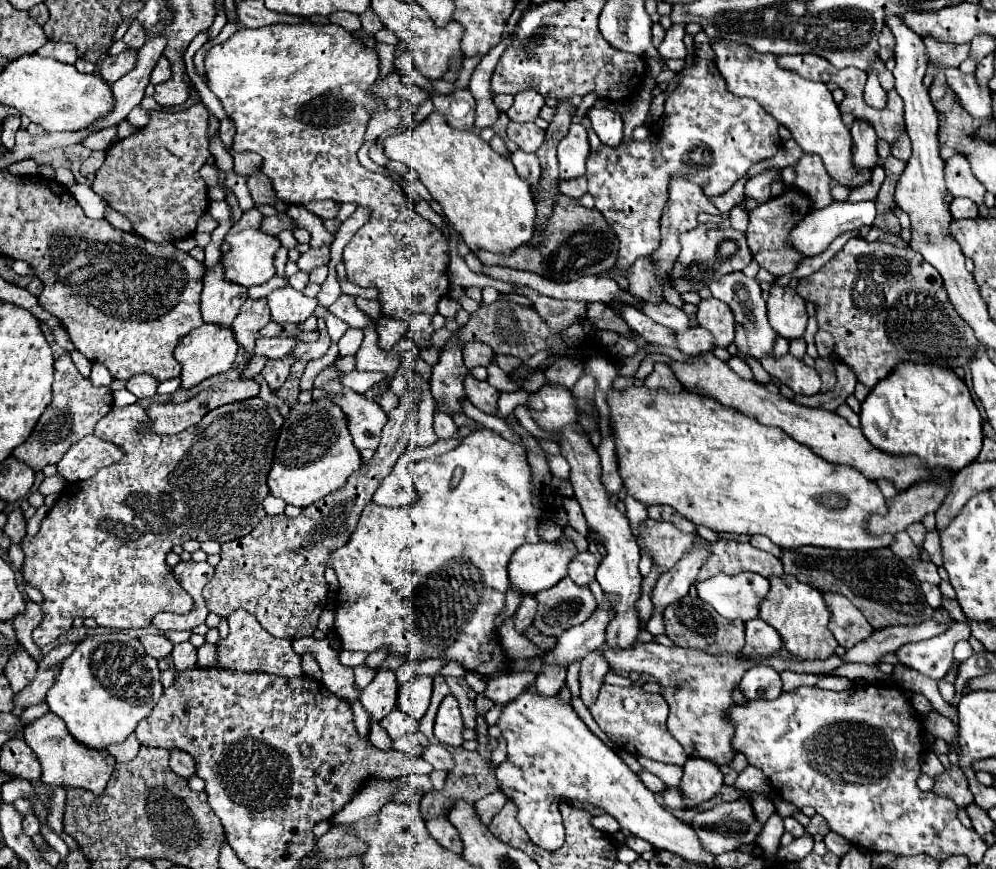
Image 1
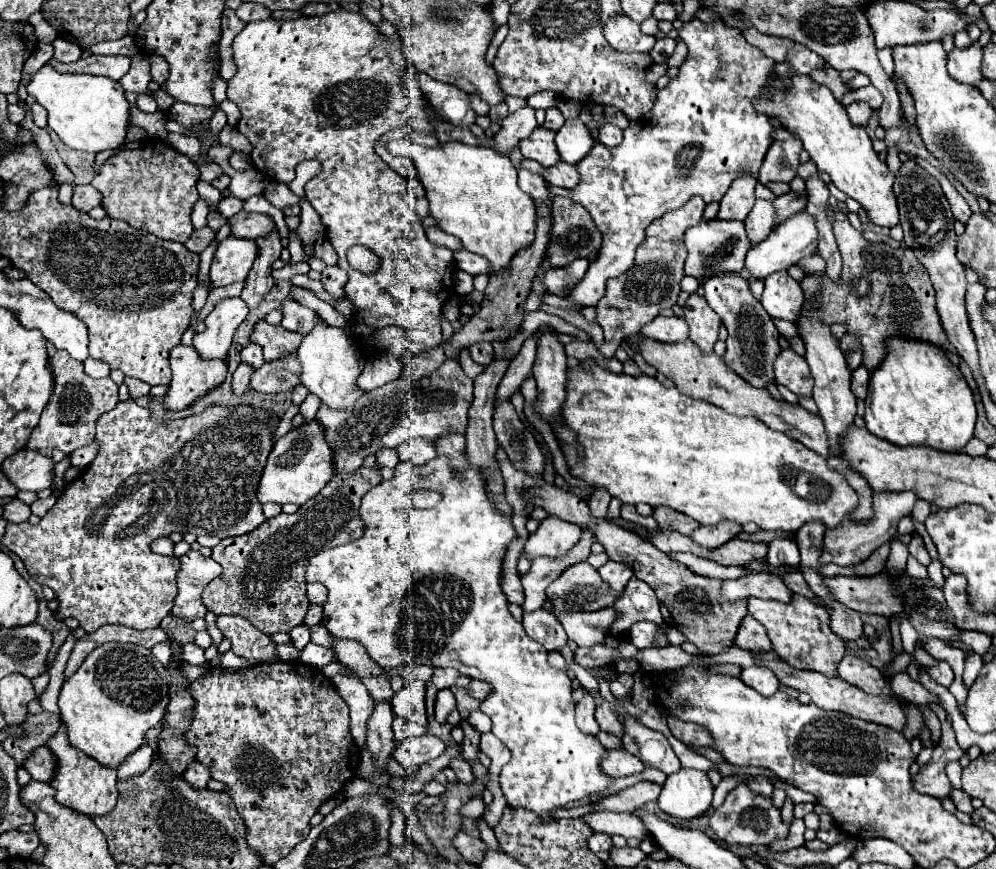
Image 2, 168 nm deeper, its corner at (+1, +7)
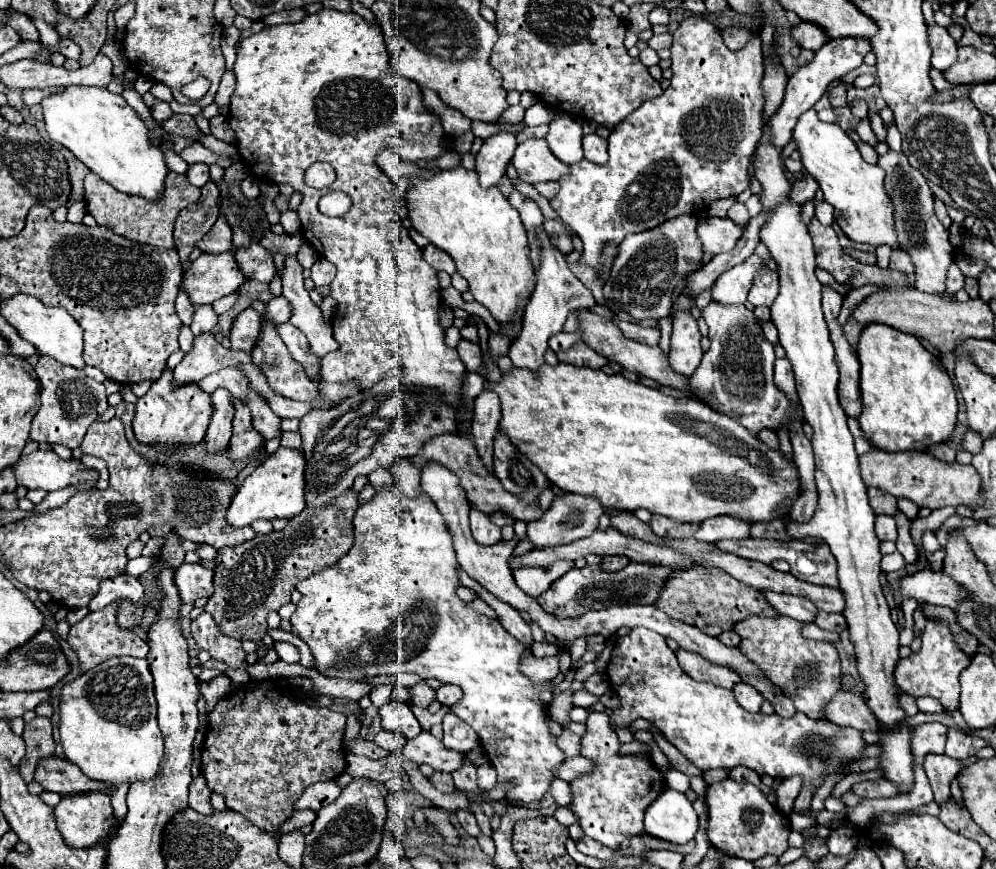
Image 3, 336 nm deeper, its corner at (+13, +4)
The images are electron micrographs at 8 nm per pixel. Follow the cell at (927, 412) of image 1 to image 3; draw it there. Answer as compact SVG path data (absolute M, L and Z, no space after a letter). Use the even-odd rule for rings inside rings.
M872 323L860 335L858 361L862 365L862 413L858 423L870 445L882 451L926 451L930 445L944 443L952 437L958 415L952 379L940 359L928 353L916 337Z

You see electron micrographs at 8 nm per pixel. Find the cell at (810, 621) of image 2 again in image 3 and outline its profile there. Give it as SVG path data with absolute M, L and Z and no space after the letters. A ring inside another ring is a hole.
M752 615L734 625L734 631L742 637L740 649L748 659L756 661L764 673L768 673L770 681L778 685L784 695L792 697L794 707L812 719L824 719L822 705L840 689L840 659L838 651L828 641L814 641L802 635L802 627L806 623L788 619L786 615L762 617Z

